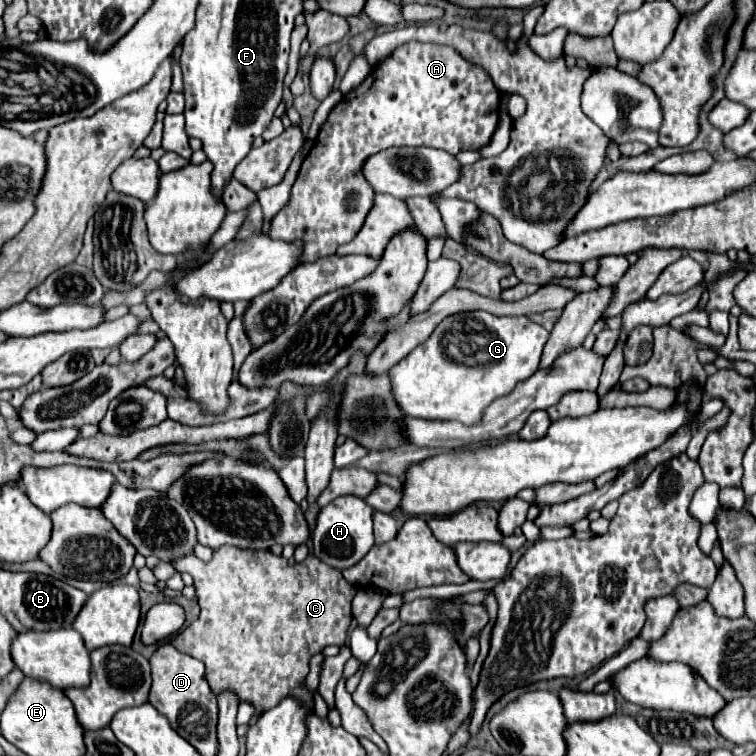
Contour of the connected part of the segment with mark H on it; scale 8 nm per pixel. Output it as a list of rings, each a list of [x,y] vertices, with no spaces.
[[[340,496],[334,502],[330,502],[318,514],[318,524],[314,528],[312,540],[314,554],[320,560],[326,560],[326,564],[340,570],[358,564],[358,560],[362,560],[362,556],[366,556],[366,552],[374,546],[372,514],[374,510],[358,496]]]

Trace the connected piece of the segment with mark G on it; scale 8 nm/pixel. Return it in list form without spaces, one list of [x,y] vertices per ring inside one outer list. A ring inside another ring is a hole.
[[[480,310],[448,316],[424,344],[388,370],[392,392],[402,412],[408,416],[478,424],[486,406],[496,398],[510,394],[520,380],[530,378],[538,370],[546,340],[548,330],[526,316],[494,316]],[[450,340],[460,344],[456,344],[456,348],[450,344],[450,350],[442,344]]]

